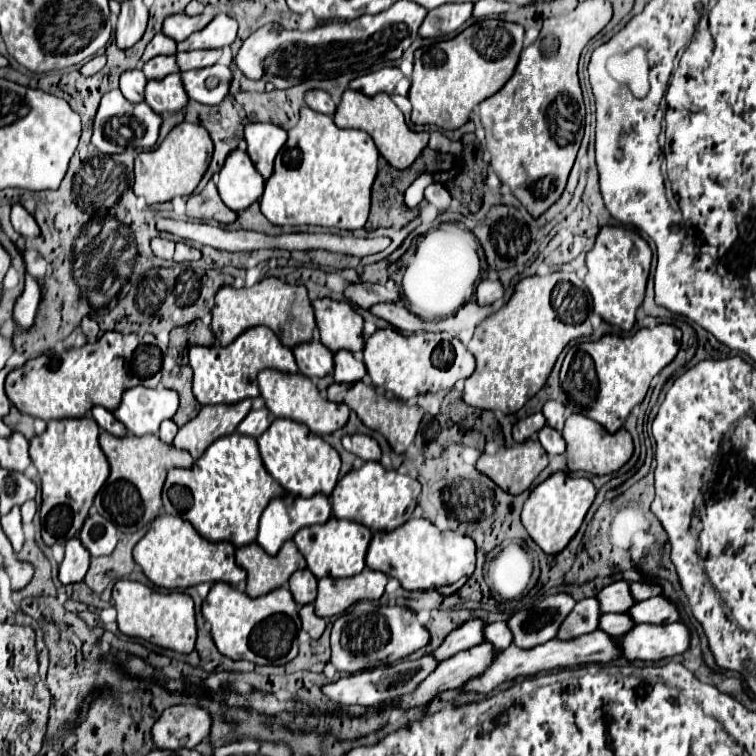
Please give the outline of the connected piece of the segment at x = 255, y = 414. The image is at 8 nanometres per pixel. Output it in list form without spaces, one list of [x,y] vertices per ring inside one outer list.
[[[263,407],[263,409],[259,409],[259,411],[249,411],[249,415],[241,421],[241,425],[237,427],[237,431],[239,433],[243,433],[243,435],[249,435],[249,437],[259,437],[265,429],[269,427],[269,411],[267,411],[267,407]]]

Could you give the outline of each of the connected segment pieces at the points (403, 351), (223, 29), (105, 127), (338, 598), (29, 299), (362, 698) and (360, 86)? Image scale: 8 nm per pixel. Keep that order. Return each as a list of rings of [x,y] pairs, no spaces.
[[[377,329],[365,341],[365,365],[375,387],[393,391],[407,401],[425,391],[451,389],[459,379],[467,379],[475,371],[475,359],[467,347],[449,333],[401,335],[395,329]]]
[[[217,15],[205,29],[189,35],[185,41],[177,43],[177,51],[193,49],[217,49],[229,47],[237,37],[237,21],[229,15]]]
[[[115,89],[105,93],[101,99],[101,105],[93,123],[91,143],[101,153],[107,153],[107,155],[123,153],[129,143],[133,147],[153,147],[159,137],[159,127],[161,127],[161,117],[147,103],[131,103],[123,97],[119,89]]]
[[[363,569],[359,575],[347,579],[323,577],[319,579],[319,595],[315,599],[315,613],[319,617],[341,615],[349,605],[369,599],[381,599],[389,577],[381,571]]]
[[[27,275],[27,279],[25,279],[25,291],[17,299],[17,303],[15,303],[15,313],[13,313],[15,323],[19,323],[21,327],[31,327],[39,301],[41,301],[39,285],[37,285],[37,281],[33,277]]]
[[[423,655],[417,661],[405,659],[405,661],[399,661],[399,663],[393,663],[393,665],[365,669],[365,671],[359,671],[355,675],[349,675],[345,679],[339,679],[331,685],[325,685],[323,693],[329,699],[333,699],[341,705],[363,705],[363,707],[379,705],[383,701],[395,701],[395,699],[401,699],[407,693],[413,693],[435,671],[437,665],[439,665],[439,661],[433,655]]]
[[[383,67],[379,71],[353,79],[349,83],[349,87],[355,91],[361,91],[365,95],[377,95],[377,93],[407,95],[409,79],[397,67]]]

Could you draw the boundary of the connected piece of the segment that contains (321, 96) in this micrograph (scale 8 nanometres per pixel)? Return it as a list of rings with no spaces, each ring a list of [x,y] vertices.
[[[319,89],[307,91],[307,93],[305,93],[305,103],[307,103],[313,111],[319,111],[319,113],[323,113],[323,115],[333,117],[333,113],[335,113],[335,103],[331,101],[329,93],[325,93],[325,91],[319,91]]]

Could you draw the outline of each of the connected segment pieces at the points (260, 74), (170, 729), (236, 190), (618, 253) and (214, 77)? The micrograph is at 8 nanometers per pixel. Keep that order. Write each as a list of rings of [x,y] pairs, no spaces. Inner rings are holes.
[[[397,1],[377,15],[363,15],[359,21],[331,21],[311,31],[287,31],[279,25],[257,29],[239,49],[237,67],[249,79],[271,81],[277,89],[287,89],[309,79],[331,79],[343,73],[363,73],[399,59],[417,37],[427,9],[413,1]]]
[[[173,705],[153,725],[153,741],[159,749],[193,749],[211,733],[213,719],[199,705]]]
[[[233,149],[219,171],[217,189],[223,203],[233,211],[243,211],[263,195],[265,179],[257,173],[247,151]]]
[[[613,225],[603,227],[597,235],[595,247],[587,253],[589,273],[585,277],[585,285],[587,285],[587,289],[593,297],[593,311],[599,313],[603,317],[603,321],[607,321],[611,325],[617,325],[623,331],[629,331],[635,325],[635,311],[643,303],[643,297],[645,297],[649,267],[651,267],[651,249],[639,233],[635,233],[633,229],[625,229],[625,227],[613,227]]]
[[[213,65],[197,71],[185,71],[181,73],[183,87],[189,95],[189,99],[199,101],[203,105],[215,105],[219,103],[231,85],[231,71],[227,65]]]

